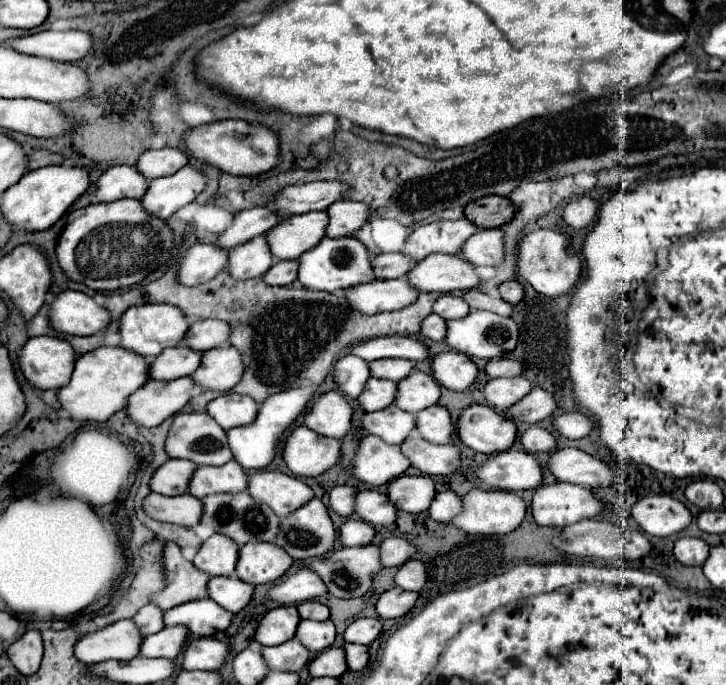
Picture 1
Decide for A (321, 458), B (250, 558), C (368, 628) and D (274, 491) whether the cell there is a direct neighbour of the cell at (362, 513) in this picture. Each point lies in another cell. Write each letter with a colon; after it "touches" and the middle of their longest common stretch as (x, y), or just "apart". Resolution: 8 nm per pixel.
A: apart
B: apart
C: apart
D: apart

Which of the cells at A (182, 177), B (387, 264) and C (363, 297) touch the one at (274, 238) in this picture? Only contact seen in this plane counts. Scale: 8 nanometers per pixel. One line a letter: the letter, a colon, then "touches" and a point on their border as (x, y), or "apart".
A: apart
B: apart
C: apart

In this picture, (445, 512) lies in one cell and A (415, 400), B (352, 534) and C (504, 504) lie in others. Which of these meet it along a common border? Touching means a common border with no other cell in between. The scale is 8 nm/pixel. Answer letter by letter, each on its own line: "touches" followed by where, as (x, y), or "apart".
A: apart
B: apart
C: touches (460, 510)

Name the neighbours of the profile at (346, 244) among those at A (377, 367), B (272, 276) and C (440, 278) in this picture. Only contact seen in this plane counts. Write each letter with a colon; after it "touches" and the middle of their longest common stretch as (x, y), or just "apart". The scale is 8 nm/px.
A: apart
B: touches (298, 269)
C: apart

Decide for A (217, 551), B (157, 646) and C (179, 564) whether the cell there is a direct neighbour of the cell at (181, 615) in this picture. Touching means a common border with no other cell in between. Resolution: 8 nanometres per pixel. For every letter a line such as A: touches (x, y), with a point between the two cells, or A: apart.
A: apart
B: touches (178, 625)
C: touches (185, 602)

